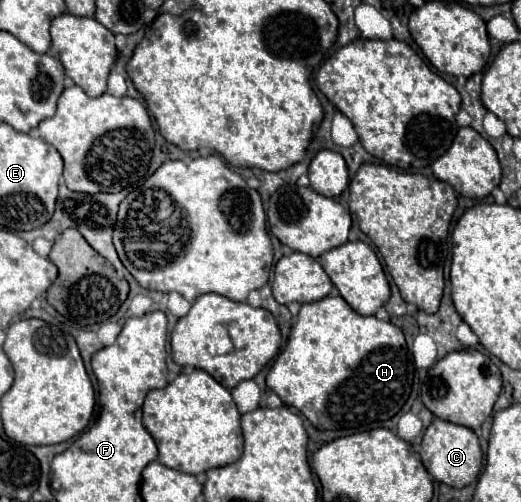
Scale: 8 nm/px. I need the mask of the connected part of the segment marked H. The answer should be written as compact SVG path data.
M324 297L300 307L296 325L276 357L266 377L266 385L286 405L298 409L316 429L366 431L372 427L372 423L382 423L402 409L410 395L412 377L414 365L412 359L408 359L408 347L400 327L392 325L390 321L380 321L374 315L358 315L342 297Z

